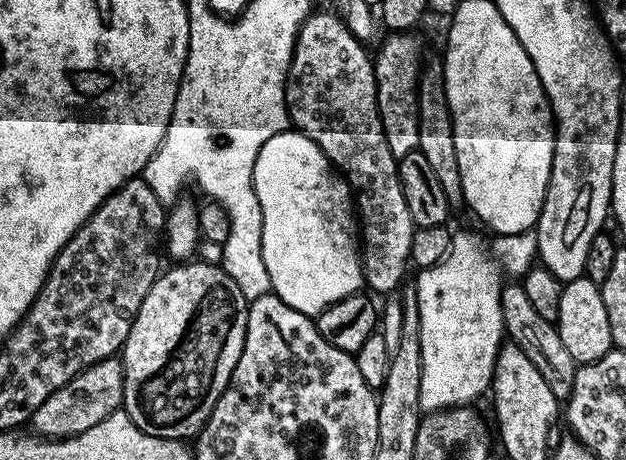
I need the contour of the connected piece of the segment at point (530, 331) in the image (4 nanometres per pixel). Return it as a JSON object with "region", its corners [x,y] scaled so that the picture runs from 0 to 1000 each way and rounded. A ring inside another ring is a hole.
{"region":[[[831,615],[808,617],[802,626],[800,674],[812,739],[827,750],[835,772],[842,772],[848,789],[855,789],[861,815],[867,815],[869,828],[874,830],[874,841],[880,841],[880,859],[887,859],[891,867],[907,867],[912,859],[912,841],[919,833],[923,787],[917,785],[912,763],[899,754],[899,737],[890,724],[888,704],[867,693],[867,685],[855,676],[855,667],[842,652],[842,633],[835,633]]]}

